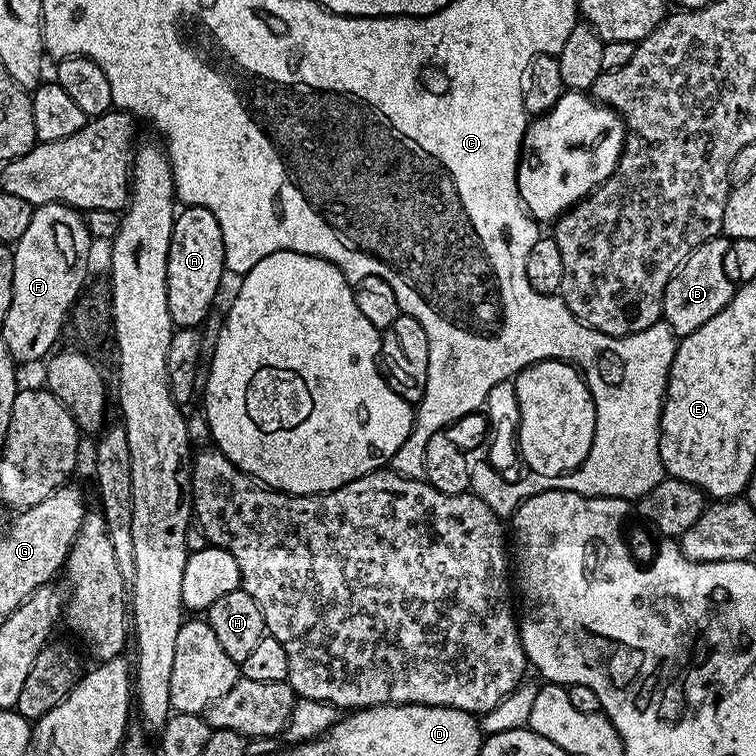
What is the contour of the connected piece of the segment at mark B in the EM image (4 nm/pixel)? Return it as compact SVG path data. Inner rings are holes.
M723 235L715 236L702 246L695 248L684 263L672 273L670 282L664 291L664 314L662 319L677 337L683 338L694 334L698 326L710 322L718 310L722 310L730 302L734 291L734 284L726 276L723 262L729 241Z

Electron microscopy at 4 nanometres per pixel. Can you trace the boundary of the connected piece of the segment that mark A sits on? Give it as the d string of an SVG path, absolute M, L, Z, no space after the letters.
M197 204L181 207L170 234L170 254L166 262L166 302L176 328L201 327L218 293L224 270L222 226L218 226L218 218Z

